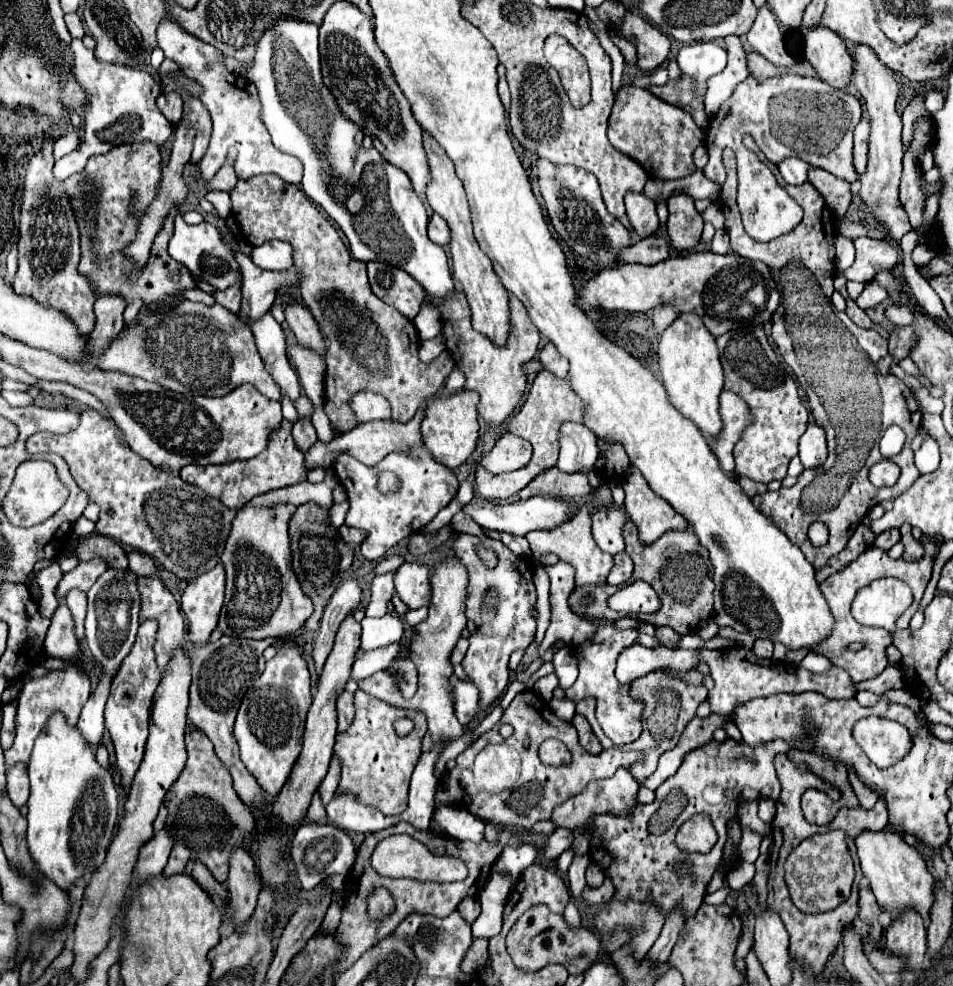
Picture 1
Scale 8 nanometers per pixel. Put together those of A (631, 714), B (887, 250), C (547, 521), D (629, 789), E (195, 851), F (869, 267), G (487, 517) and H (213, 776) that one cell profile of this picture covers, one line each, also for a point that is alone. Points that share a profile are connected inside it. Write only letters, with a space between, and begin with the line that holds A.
A
B F
C G
D
E H

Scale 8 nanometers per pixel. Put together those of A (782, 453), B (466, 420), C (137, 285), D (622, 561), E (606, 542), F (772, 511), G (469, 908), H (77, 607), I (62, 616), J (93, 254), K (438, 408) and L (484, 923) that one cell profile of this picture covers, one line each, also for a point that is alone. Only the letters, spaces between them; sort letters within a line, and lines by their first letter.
A
B K
C J
D
E
F
G
H
I
L

